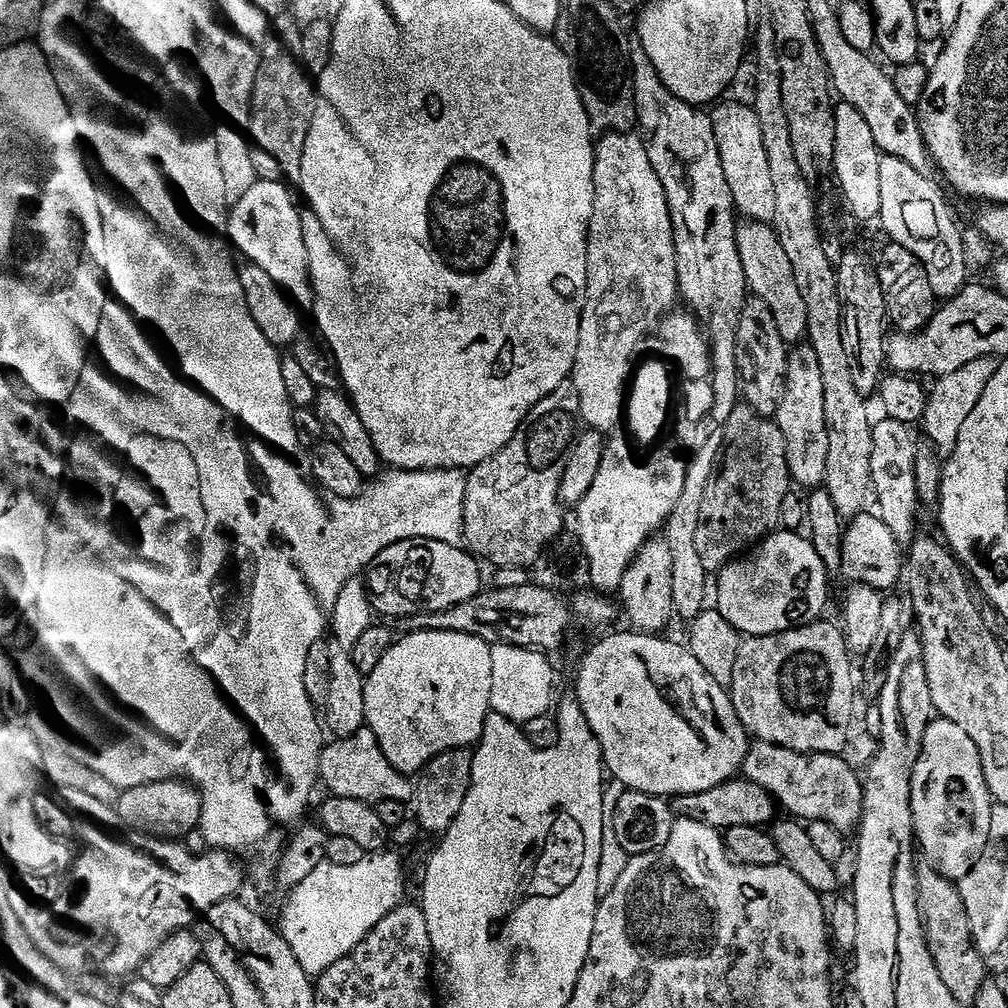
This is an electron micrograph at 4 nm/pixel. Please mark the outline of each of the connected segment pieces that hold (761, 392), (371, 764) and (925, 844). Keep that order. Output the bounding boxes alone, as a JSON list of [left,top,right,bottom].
[[736,298,789,417],[318,726,414,806],[912,718,994,882]]

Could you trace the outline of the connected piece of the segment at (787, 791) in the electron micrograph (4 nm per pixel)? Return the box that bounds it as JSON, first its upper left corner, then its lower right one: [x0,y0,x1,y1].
[742,740,864,834]

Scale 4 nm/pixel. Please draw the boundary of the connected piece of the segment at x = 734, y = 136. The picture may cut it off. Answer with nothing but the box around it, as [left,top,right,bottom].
[710,100,775,221]

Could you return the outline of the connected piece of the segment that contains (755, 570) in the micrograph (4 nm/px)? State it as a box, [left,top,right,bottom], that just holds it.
[714,530,830,637]

